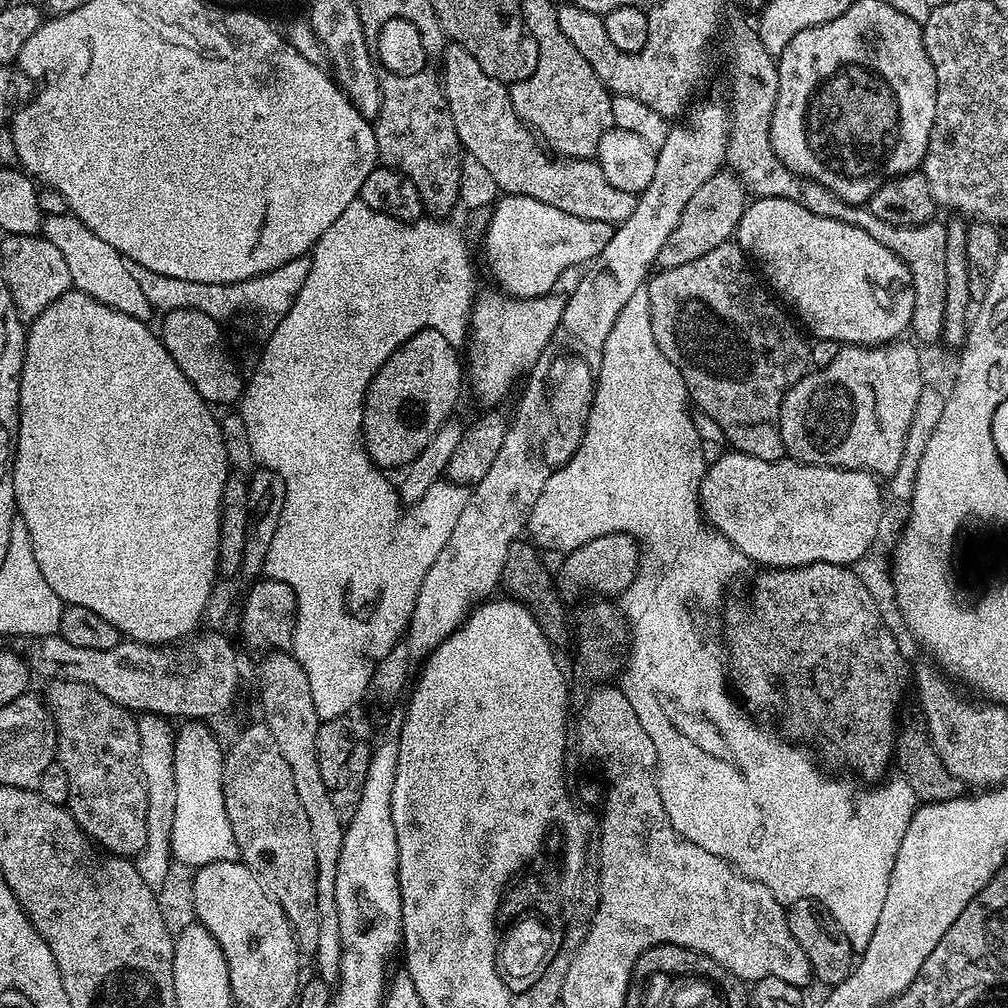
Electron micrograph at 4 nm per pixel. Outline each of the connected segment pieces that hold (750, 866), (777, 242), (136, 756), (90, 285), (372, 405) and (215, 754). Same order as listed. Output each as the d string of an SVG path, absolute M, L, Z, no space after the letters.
M647 287L634 290L630 302L622 306L622 312L618 314L618 320L610 330L606 338L604 353L600 359L600 371L596 377L596 390L592 394L592 409L588 420L584 424L584 437L578 446L576 453L565 464L553 472L552 477L542 486L542 494L534 506L534 510L528 516L527 531L532 531L531 539L541 549L549 548L552 552L567 554L575 548L581 548L586 542L594 538L602 538L611 532L625 532L628 536L636 537L642 551L640 554L640 568L636 572L634 582L619 597L619 611L630 629L630 651L626 656L626 663L622 669L619 687L626 694L630 706L634 706L634 714L638 714L638 722L646 726L646 734L650 734L650 742L654 742L656 751L656 785L662 794L662 806L666 806L666 814L678 830L690 842L702 846L702 850L710 850L710 854L718 854L718 858L727 860L737 873L749 876L751 880L762 882L772 891L774 898L779 904L785 906L799 900L816 900L827 908L836 925L844 931L844 937L850 942L853 953L859 954L870 946L870 934L874 934L874 926L878 926L878 914L882 914L882 902L886 902L886 886L890 886L890 874L894 870L894 858L898 858L898 846L902 846L902 838L906 834L906 826L910 826L910 818L916 813L918 801L914 790L910 790L910 782L906 782L903 776L893 775L893 780L885 779L884 788L869 786L864 782L852 780L835 780L832 776L823 776L818 765L812 761L813 753L797 746L793 741L785 738L779 731L771 732L760 724L755 724L734 699L730 691L729 681L726 679L726 660L722 655L722 648L714 641L704 641L702 633L696 629L692 621L692 612L688 609L688 600L692 600L700 592L700 579L704 576L704 600L708 604L716 604L724 596L724 587L743 570L746 565L746 557L736 551L725 536L715 530L702 525L702 513L700 510L700 483L706 471L706 459L704 460L704 448L700 445L700 432L692 421L693 409L690 407L688 387L682 378L682 374L658 350L654 342L654 330L650 322L650 294Z
M761 196L745 207L734 240L754 261L759 275L768 279L767 287L796 311L795 319L805 329L808 327L816 340L833 340L841 346L875 346L895 341L909 331L914 314L910 270L882 242L874 242L866 230L810 214L810 210L786 198Z
M53 679L48 693L42 699L52 712L56 724L56 754L58 762L70 778L70 794L66 805L68 812L78 822L89 841L109 848L116 858L135 858L146 846L146 810L148 795L144 785L144 775L140 769L140 735L138 720L127 708L106 698L94 686L82 682Z
M71 214L45 216L42 234L47 240L54 242L62 258L66 258L66 266L70 266L70 278L75 291L118 310L121 316L138 318L142 322L148 322L148 319L154 316L146 293L138 287L138 282L126 270L124 257L118 250L114 250L114 246L102 242L102 238L98 238L98 234L94 234L94 230L90 230L90 226L86 226L78 217Z
M422 330L418 334L414 334L414 338L410 338L403 344L400 349L393 354L390 359L384 363L383 366L378 370L378 374L370 382L368 387L368 393L364 395L364 430L363 430L363 440L365 450L368 451L370 459L373 463L379 465L380 468L384 470L391 470L390 468L400 468L403 469L411 460L418 458L418 454L426 446L426 442L430 442L430 438L434 438L434 434L444 423L449 420L453 415L452 412L456 408L456 399L460 396L460 376L462 380L462 360L458 357L457 349L450 346L450 342L446 342L446 338L442 338L442 334L438 334L438 330Z
M190 720L181 725L174 742L174 822L170 842L173 861L195 870L219 860L235 860L238 853L222 790L225 749L220 748L207 723Z

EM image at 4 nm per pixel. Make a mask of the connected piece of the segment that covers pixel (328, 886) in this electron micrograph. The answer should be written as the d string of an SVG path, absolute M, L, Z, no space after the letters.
M272 650L260 664L260 704L264 707L263 723L268 725L270 734L274 734L274 742L278 742L278 750L282 750L282 758L290 766L290 774L294 774L294 787L298 789L298 802L302 802L302 810L306 810L306 822L310 822L310 838L314 841L314 862L316 863L316 901L318 902L318 948L314 953L316 959L315 975L325 985L332 986L339 981L340 963L342 962L342 942L338 930L338 902L334 898L334 882L338 878L338 857L342 854L345 824L340 821L334 810L331 791L322 782L322 774L318 770L318 754L316 739L321 718L314 710L314 698L310 696L310 682L306 682L306 674L295 656L284 650Z

